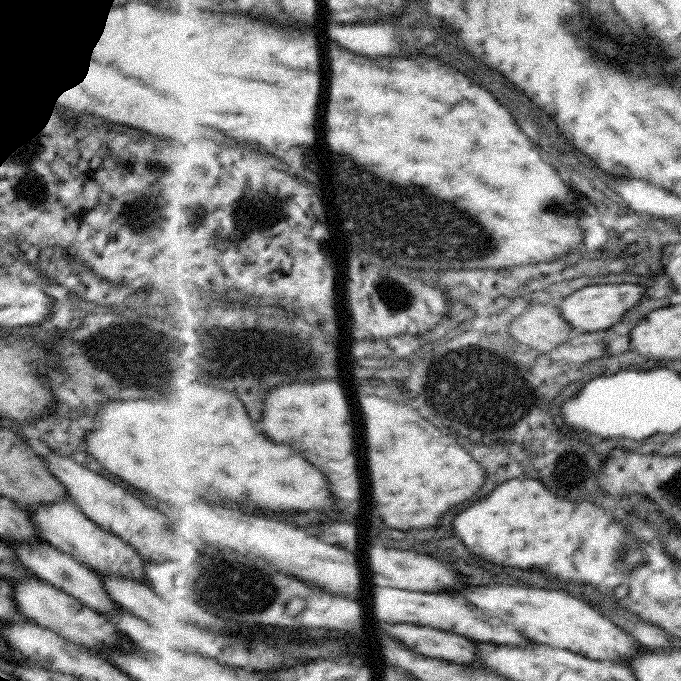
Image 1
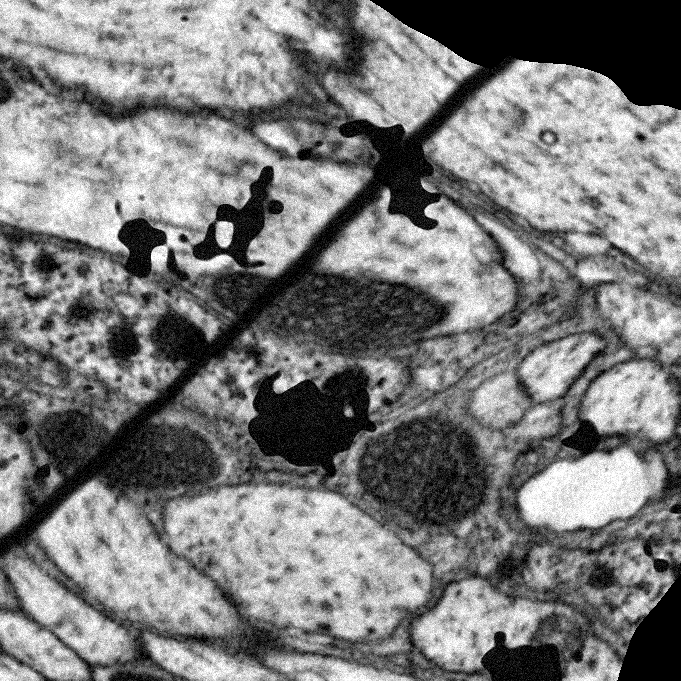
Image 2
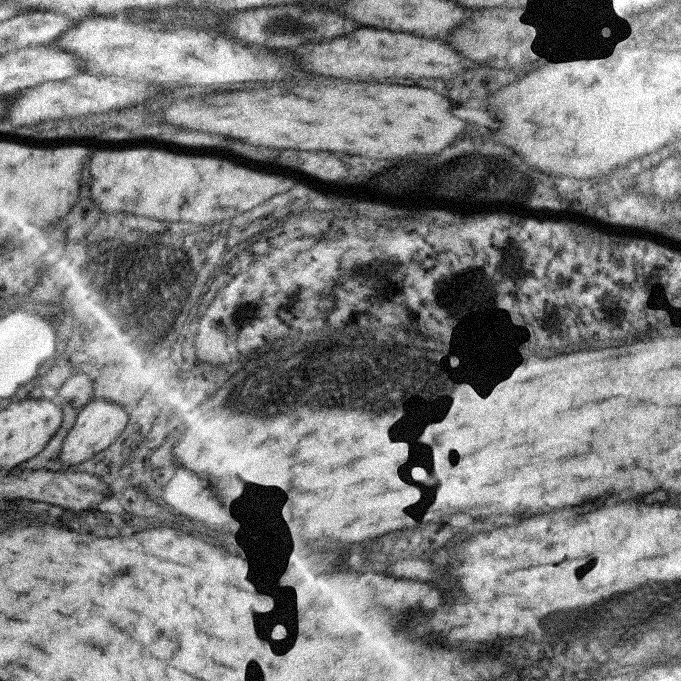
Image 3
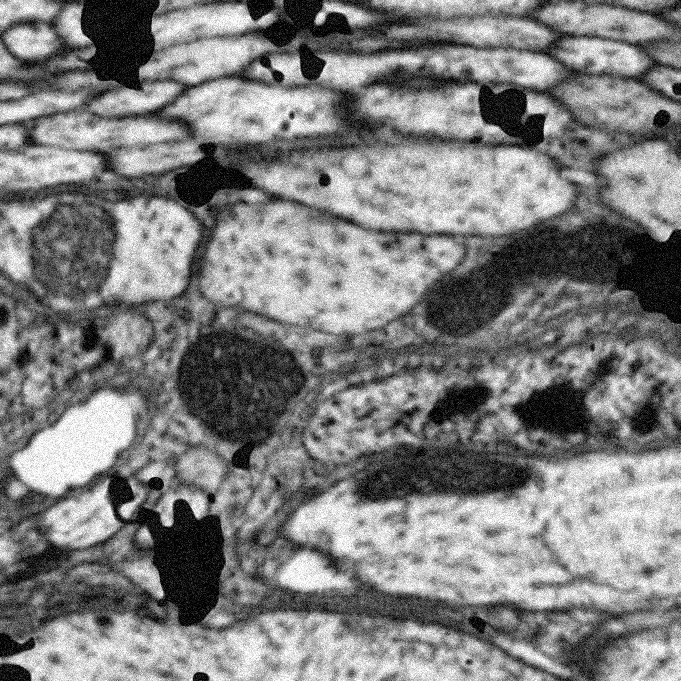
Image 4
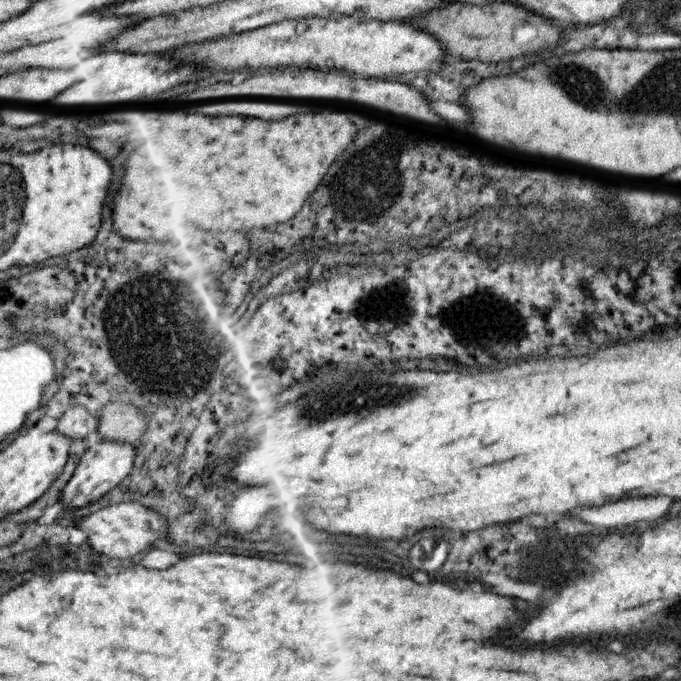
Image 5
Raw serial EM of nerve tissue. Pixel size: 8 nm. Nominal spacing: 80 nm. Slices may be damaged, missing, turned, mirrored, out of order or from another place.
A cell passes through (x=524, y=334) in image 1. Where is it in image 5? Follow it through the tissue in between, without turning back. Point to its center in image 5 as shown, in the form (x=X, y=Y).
(x=118, y=422)

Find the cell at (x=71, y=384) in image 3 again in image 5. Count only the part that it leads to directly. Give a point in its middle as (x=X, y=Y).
(x=77, y=424)

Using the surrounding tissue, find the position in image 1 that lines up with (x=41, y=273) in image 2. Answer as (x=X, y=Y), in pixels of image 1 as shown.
(x=107, y=171)

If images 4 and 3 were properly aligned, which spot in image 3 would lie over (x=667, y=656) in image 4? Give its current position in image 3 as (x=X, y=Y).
(x=551, y=550)

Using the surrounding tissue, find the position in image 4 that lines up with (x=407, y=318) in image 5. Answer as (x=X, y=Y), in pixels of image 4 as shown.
(x=485, y=413)

